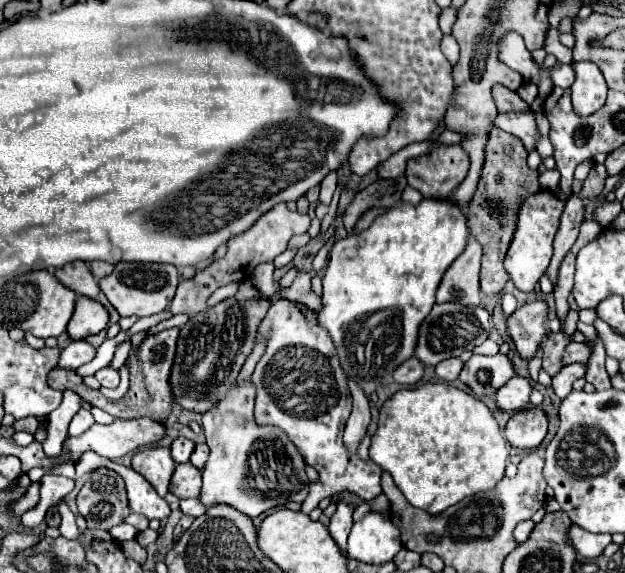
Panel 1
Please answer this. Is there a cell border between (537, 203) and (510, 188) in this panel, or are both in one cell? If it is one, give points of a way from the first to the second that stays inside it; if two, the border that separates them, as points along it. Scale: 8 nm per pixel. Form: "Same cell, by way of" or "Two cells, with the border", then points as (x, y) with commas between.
Two cells, with the border (510, 278), (510, 275), (504, 268), (503, 261), (516, 231), (519, 205), (523, 197), (535, 194), (541, 189)

